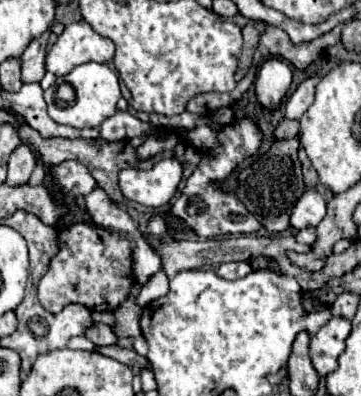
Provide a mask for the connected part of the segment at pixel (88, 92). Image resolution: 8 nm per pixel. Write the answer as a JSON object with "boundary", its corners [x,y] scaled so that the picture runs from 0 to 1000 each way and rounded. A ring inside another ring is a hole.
{"boundary":[[[241,157],[224,167],[208,167],[191,187],[169,197],[169,207],[186,207],[208,222],[208,263],[186,263],[158,247],[158,217],[141,217],[125,227],[125,258],[136,273],[136,293],[180,318],[202,323],[274,323],[291,298],[302,298],[324,278],[324,253],[335,247],[335,217],[330,192],[296,167],[269,157]]]}

